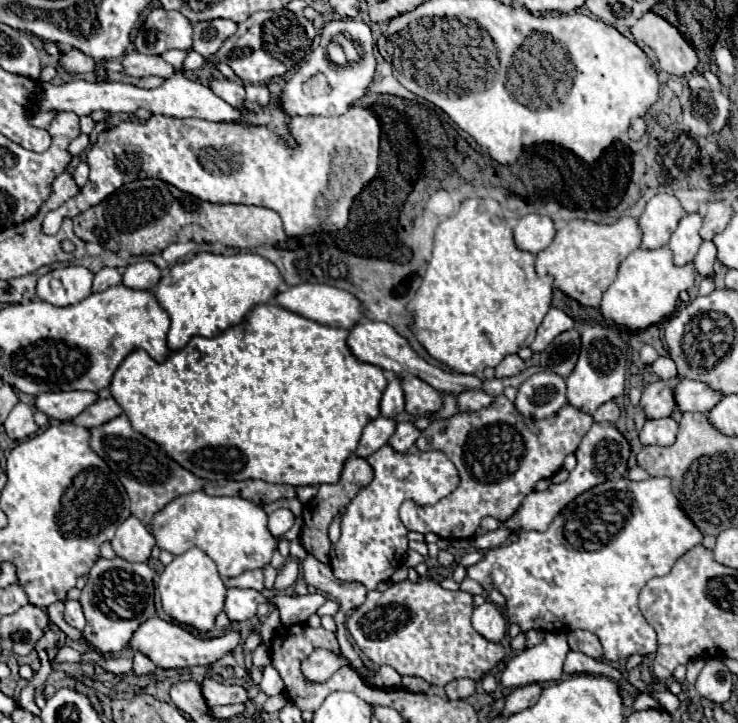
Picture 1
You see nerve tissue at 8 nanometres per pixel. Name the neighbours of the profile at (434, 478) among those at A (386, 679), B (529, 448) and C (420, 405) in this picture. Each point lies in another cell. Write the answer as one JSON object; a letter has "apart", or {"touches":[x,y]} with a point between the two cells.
{"A":"apart","B":{"touches":[441,497]},"C":"apart"}

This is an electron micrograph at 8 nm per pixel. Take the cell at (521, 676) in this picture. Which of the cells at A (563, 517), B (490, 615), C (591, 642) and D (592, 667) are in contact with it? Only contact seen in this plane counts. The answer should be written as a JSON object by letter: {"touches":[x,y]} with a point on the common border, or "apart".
{"A":{"touches":[556,631]},"B":"apart","C":{"touches":[567,641]},"D":{"touches":[563,663]}}

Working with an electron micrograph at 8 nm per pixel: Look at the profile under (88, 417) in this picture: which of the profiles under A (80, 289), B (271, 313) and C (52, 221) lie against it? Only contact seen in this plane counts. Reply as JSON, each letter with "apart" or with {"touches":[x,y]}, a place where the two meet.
{"A":"apart","B":{"touches":[117,403]},"C":"apart"}

